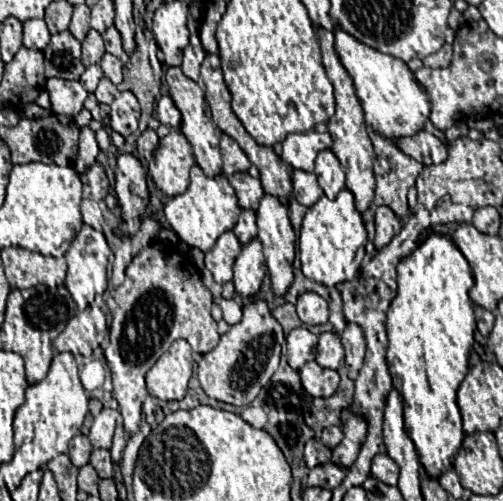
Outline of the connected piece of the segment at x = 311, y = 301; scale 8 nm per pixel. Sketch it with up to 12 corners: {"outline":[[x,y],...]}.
{"outline":[[306,292],[296,304],[304,324],[326,324],[328,302]]}

